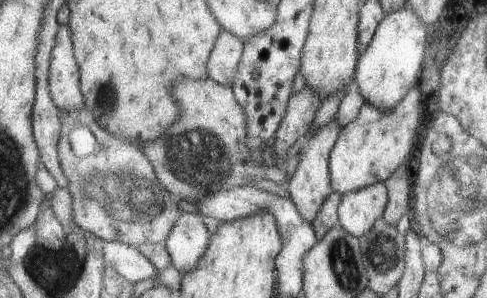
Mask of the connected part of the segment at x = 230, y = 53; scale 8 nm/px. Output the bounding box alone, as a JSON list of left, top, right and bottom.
[207,30,245,88]

